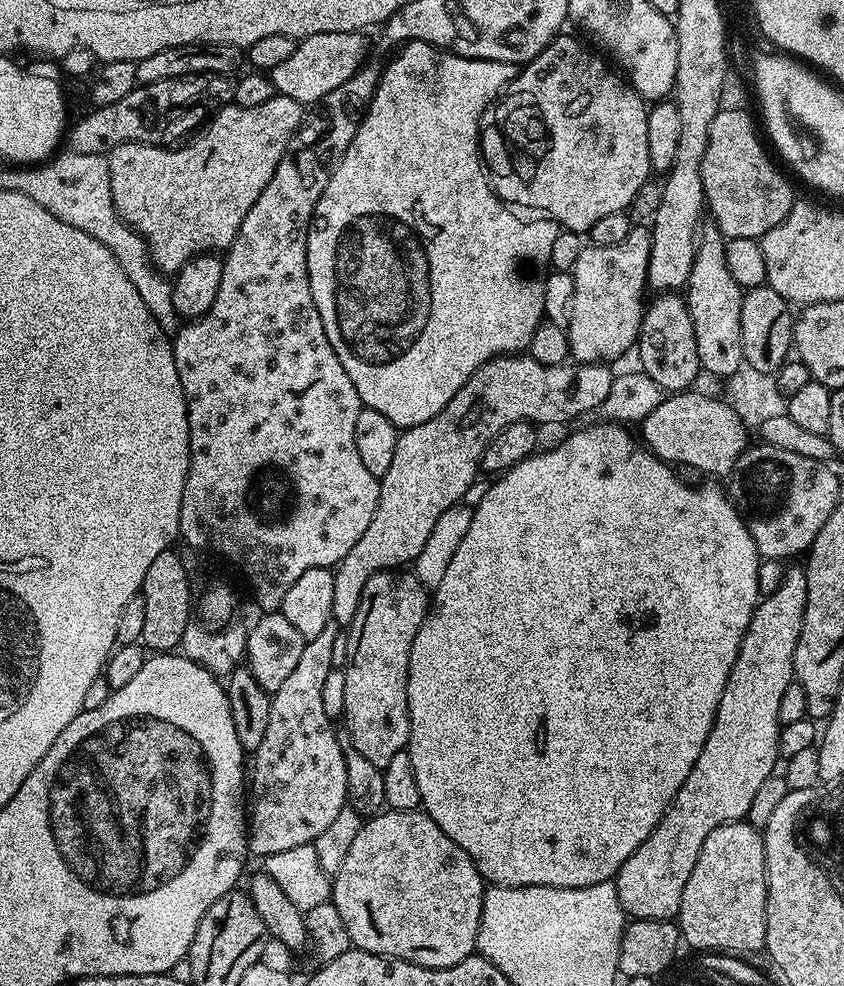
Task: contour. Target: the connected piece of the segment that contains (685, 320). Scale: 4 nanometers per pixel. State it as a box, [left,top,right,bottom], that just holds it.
[634,291,702,393]

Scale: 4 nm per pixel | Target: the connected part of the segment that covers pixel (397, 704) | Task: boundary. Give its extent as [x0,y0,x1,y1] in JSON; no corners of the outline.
[342,570,430,770]

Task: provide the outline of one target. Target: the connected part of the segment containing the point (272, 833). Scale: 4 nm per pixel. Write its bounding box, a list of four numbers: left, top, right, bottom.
[247,620,348,858]

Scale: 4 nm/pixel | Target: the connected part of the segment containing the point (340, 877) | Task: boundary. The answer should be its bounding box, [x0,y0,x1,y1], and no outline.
[330,810,486,968]

